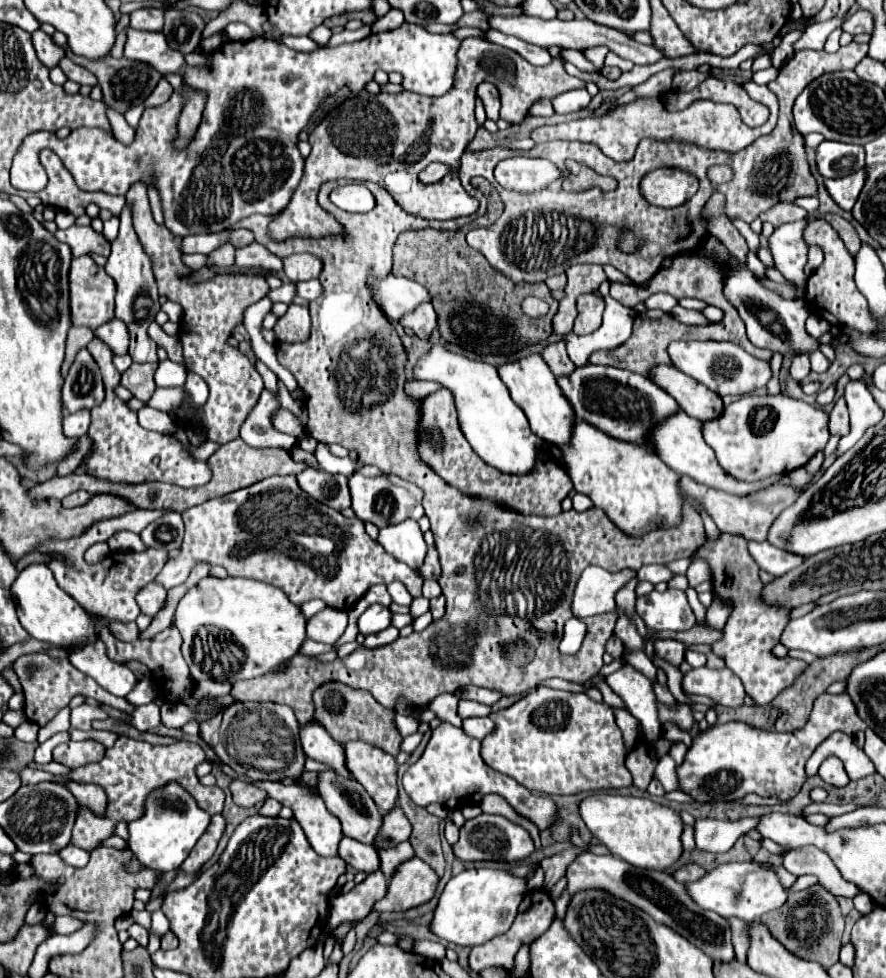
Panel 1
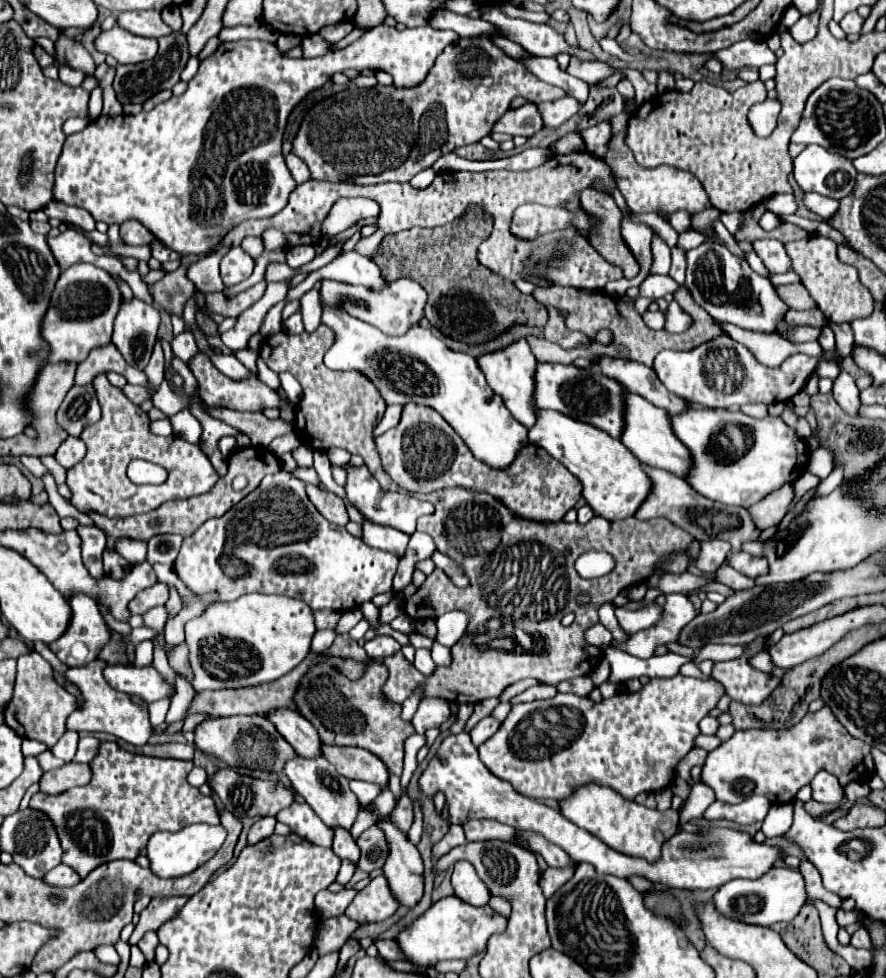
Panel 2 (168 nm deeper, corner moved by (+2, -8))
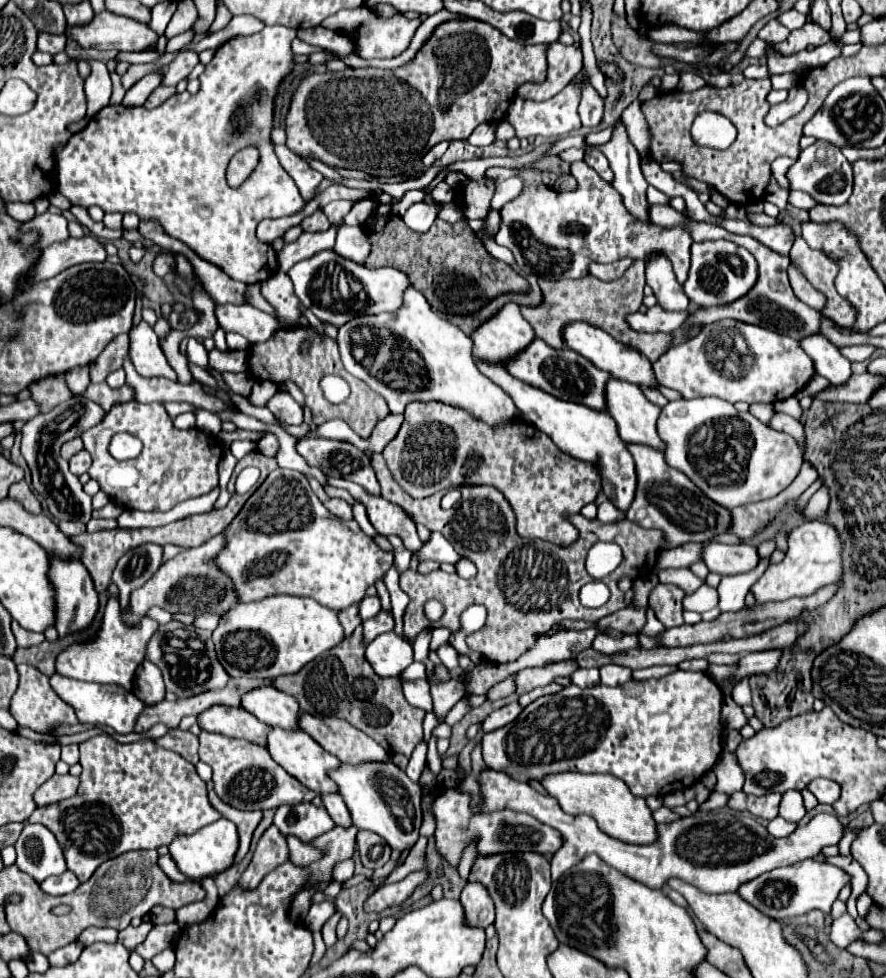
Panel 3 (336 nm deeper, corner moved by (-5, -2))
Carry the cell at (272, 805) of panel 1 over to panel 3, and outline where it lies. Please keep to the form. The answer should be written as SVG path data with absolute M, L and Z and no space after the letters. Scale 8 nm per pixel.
M276 825L268 827L262 839L258 841L252 863L248 865L248 869L242 873L242 877L238 879L234 887L254 889L254 885L260 883L264 875L268 875L268 871L276 869L276 865L282 865L288 859L290 859L290 851L288 851L284 835L276 829Z

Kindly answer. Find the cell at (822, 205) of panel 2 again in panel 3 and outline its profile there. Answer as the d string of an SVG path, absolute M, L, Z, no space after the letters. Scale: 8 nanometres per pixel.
M790 191L790 197L788 197L788 203L792 207L798 207L798 209L812 209L816 205L816 201L812 197L808 197L808 193L804 191Z

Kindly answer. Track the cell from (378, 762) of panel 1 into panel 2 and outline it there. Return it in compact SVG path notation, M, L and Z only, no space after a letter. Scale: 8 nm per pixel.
M323 745L323 757L335 765L337 773L345 779L359 779L379 785L381 789L387 789L389 783L389 771L385 763L373 755L371 751L359 749L359 747L335 747L335 745Z

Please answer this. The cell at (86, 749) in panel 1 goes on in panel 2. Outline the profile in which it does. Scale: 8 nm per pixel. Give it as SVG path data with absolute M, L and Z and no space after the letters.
M69 761L63 767L57 767L53 771L43 773L39 787L43 793L57 795L61 791L67 791L75 785L87 785L91 781L91 767L87 763Z

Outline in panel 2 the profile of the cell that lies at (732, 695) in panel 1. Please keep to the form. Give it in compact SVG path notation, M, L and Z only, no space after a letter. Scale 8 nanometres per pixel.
M675 675L671 679L651 679L643 691L639 693L619 693L611 699L605 699L601 703L593 703L589 697L577 697L573 693L557 693L553 699L543 699L543 701L531 701L531 703L517 703L511 707L509 715L505 717L505 721L501 723L501 727L497 729L497 733L487 739L483 745L479 745L479 757L481 761L485 763L485 767L509 781L513 785L515 791L519 791L521 795L525 797L533 797L533 799L557 799L557 801L563 801L563 799L569 799L579 787L583 785L589 785L589 783L595 783L595 785L601 785L601 787L611 787L615 789L621 797L633 801L639 793L643 791L659 791L663 787L667 787L671 781L673 781L673 775L675 775L675 765L679 759L683 759L687 755L687 751L693 747L693 739L699 735L699 727L697 723L717 705L717 701L725 695L725 687L721 687L719 681L715 679L697 679L697 677L685 677L685 675Z

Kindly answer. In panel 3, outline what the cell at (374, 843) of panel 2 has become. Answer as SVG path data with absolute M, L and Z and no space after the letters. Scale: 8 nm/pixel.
M360 831L356 837L360 861L366 869L378 869L388 863L390 859L390 845L372 831Z

